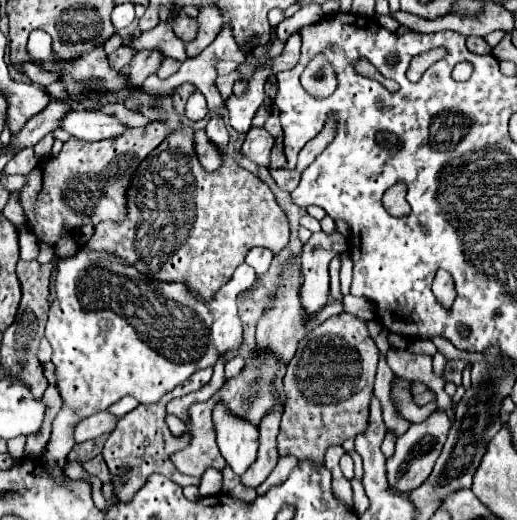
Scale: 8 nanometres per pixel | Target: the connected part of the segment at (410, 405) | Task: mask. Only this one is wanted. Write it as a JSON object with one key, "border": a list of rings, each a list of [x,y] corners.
{"border":[[[397,376],[393,378],[391,384],[391,400],[399,416],[403,416],[409,422],[421,422],[438,408],[436,400],[428,403],[427,406],[417,406],[412,400],[408,381]]]}

